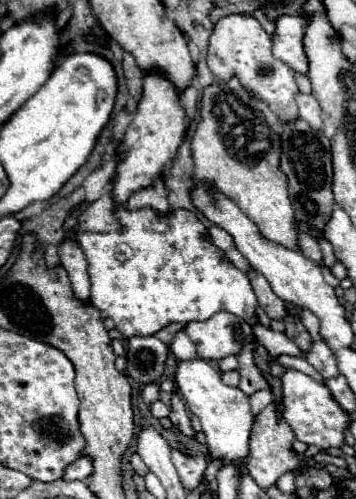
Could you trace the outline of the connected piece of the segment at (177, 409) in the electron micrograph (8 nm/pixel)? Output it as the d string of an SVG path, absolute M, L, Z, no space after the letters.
M174 393L172 397L172 413L170 413L170 421L182 431L182 435L186 435L188 439L194 439L196 437L196 431L192 429L192 423L190 423L190 417L186 413L186 405L180 401L180 397Z

